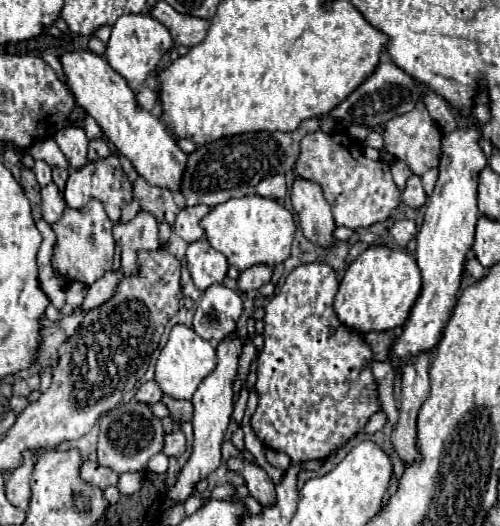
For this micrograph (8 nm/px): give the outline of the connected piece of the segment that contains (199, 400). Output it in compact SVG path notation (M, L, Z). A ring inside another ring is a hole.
M230 335L228 339L218 343L216 369L198 385L198 389L192 397L192 405L194 405L194 415L192 415L194 449L192 449L192 455L186 461L186 465L180 469L180 473L176 477L176 483L166 491L166 499L164 499L162 507L172 507L172 505L178 505L178 503L184 503L192 495L194 485L200 479L206 479L212 471L216 471L220 467L220 447L222 447L222 441L224 441L224 431L230 423L232 409L234 409L232 381L236 377L240 353L242 353L242 341L238 341L234 335Z

